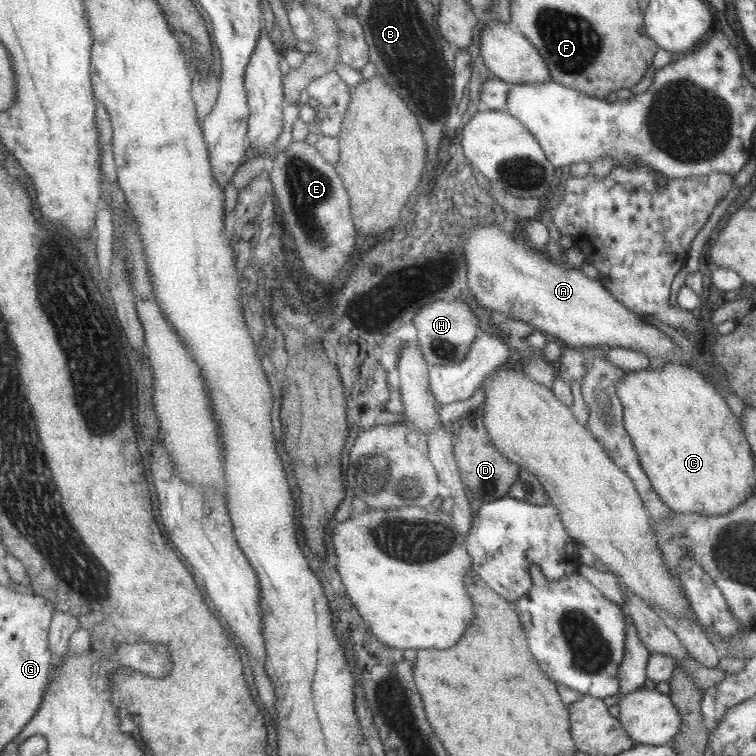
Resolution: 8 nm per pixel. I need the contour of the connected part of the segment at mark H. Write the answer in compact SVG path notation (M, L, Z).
M437 300L428 304L417 313L414 325L417 328L417 341L420 349L430 365L447 366L462 363L471 352L472 344L481 330L479 318L469 309L467 303L462 301Z

